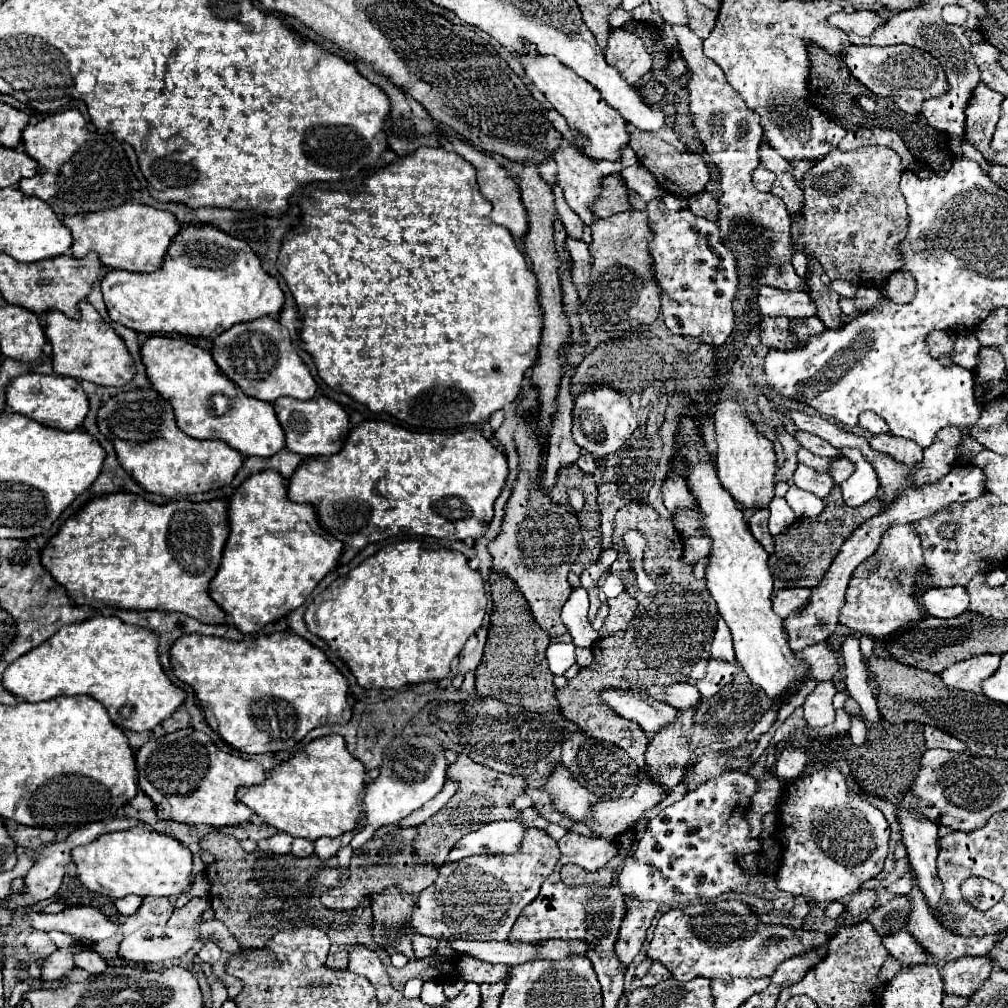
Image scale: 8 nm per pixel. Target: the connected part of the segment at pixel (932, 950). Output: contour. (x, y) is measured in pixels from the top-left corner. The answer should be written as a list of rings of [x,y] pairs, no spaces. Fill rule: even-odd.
[[[915,877],[915,885],[911,889],[911,893],[907,895],[909,901],[911,901],[911,915],[907,919],[907,931],[913,935],[913,939],[923,947],[923,951],[939,965],[943,963],[949,963],[949,961],[955,961],[955,959],[961,959],[961,957],[977,957],[977,955],[985,955],[999,937],[1003,937],[1007,931],[999,933],[999,935],[987,935],[987,937],[959,937],[959,935],[953,935],[951,931],[945,931],[943,925],[939,925],[935,919],[933,919],[933,913],[929,911],[929,905],[923,897],[923,891],[919,889],[917,885],[917,877]]]

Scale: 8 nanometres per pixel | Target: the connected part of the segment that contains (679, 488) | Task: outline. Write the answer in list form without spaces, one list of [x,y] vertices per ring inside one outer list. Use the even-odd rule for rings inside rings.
[[[673,471],[667,473],[661,485],[661,497],[669,513],[677,509],[695,509],[695,499],[691,497],[691,491],[687,491],[687,483]]]

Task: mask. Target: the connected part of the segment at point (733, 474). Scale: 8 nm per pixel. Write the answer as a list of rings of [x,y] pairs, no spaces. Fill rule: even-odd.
[[[727,397],[725,403],[717,403],[715,433],[717,433],[717,475],[721,485],[731,493],[735,503],[745,509],[769,507],[775,497],[775,451],[773,443],[765,439],[749,421],[743,409],[741,397]]]

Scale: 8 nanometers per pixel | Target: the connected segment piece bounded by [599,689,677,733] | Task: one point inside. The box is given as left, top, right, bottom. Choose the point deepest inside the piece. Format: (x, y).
(649, 713)

